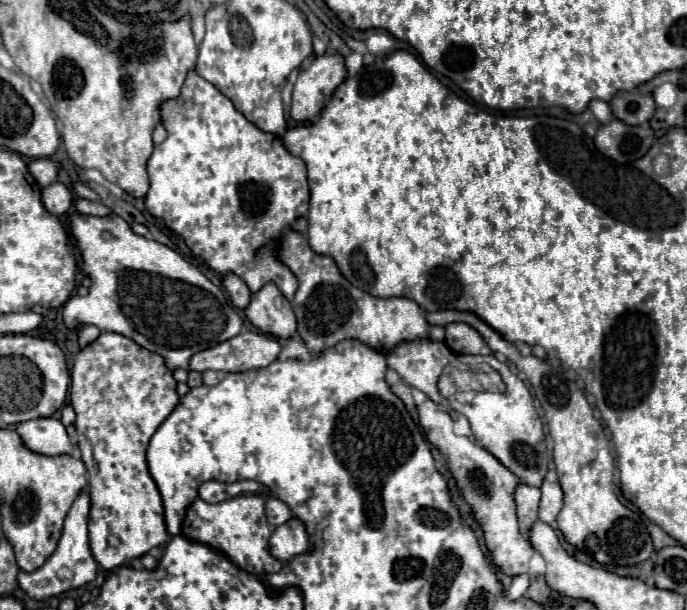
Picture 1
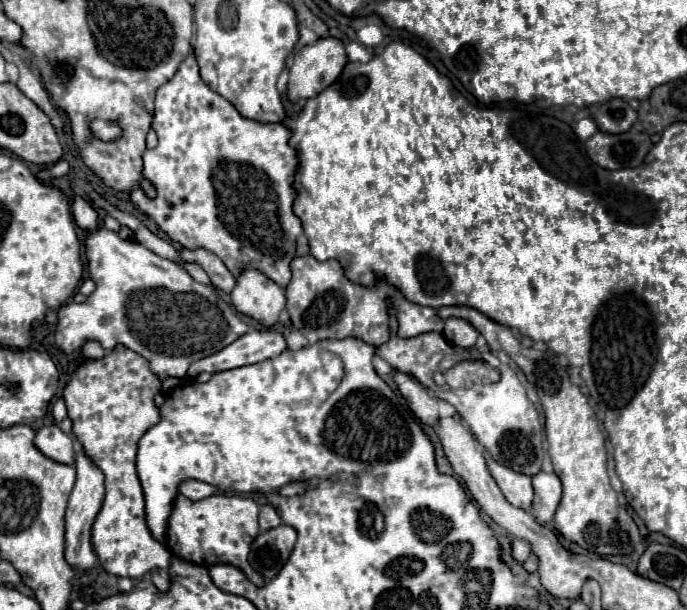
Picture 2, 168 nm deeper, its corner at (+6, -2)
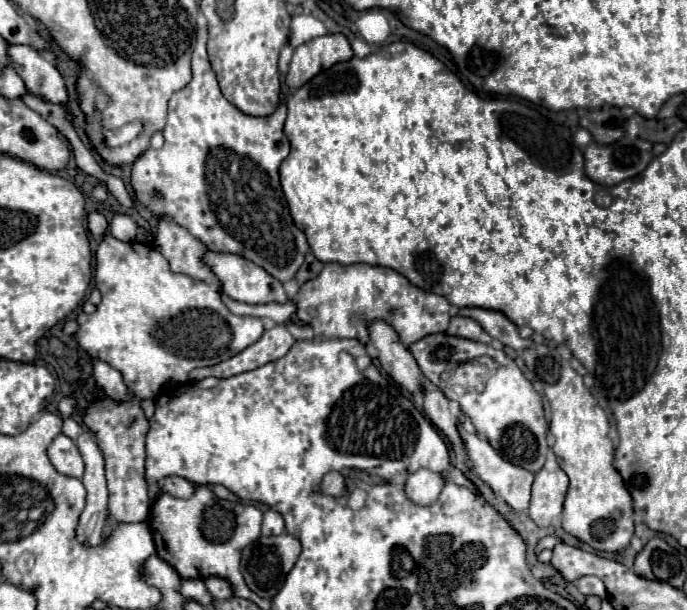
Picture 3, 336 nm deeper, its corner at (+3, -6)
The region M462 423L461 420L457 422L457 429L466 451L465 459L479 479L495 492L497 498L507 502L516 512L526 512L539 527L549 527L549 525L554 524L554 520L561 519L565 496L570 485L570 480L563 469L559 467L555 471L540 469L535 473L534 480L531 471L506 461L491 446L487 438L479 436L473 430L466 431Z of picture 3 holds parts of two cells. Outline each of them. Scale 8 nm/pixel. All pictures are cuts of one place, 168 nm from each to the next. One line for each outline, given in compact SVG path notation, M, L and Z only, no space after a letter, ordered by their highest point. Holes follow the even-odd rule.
M463 421L457 422L457 429L460 433L460 437L463 440L463 446L466 451L465 459L467 460L470 468L474 470L474 473L479 479L485 482L495 495L500 500L504 500L510 505L516 512L527 512L531 500L532 484L534 475L531 471L523 469L513 465L510 461L506 461L496 449L491 446L488 439L476 434L475 431L466 431L462 425Z
M559 467L555 471L540 469L535 473L526 513L537 526L549 527L554 520L561 519L569 485L568 476Z

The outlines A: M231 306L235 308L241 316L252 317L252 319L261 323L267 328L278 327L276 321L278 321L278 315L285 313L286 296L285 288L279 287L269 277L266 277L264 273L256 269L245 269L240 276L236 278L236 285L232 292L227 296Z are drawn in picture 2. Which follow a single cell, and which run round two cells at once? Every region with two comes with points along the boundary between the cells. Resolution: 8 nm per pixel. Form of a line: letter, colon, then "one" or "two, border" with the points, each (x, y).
A: one

